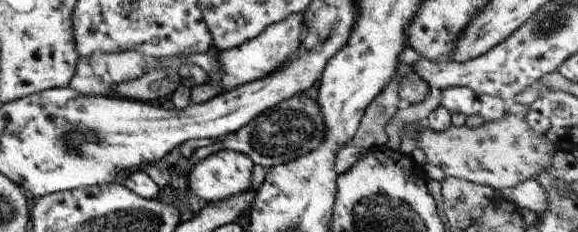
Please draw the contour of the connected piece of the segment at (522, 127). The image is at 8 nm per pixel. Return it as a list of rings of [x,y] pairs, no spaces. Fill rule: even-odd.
[[[503,110],[500,119],[482,123],[475,128],[450,124],[444,131],[434,131],[427,127],[425,121],[405,123],[400,130],[400,138],[401,131],[410,126],[416,128],[416,147],[424,152],[426,161],[440,168],[443,174],[502,190],[510,190],[527,179],[538,179],[542,169],[552,166],[552,156],[561,147],[537,134],[522,116],[508,114],[506,110]]]

